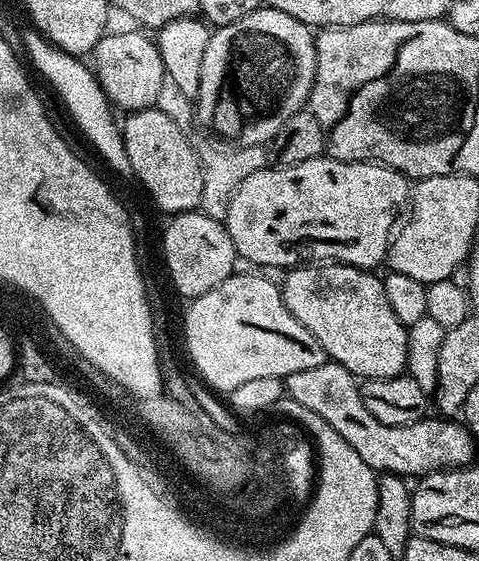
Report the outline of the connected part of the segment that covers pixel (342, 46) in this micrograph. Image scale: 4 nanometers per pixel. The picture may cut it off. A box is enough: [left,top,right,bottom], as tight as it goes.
[308,19,412,131]

